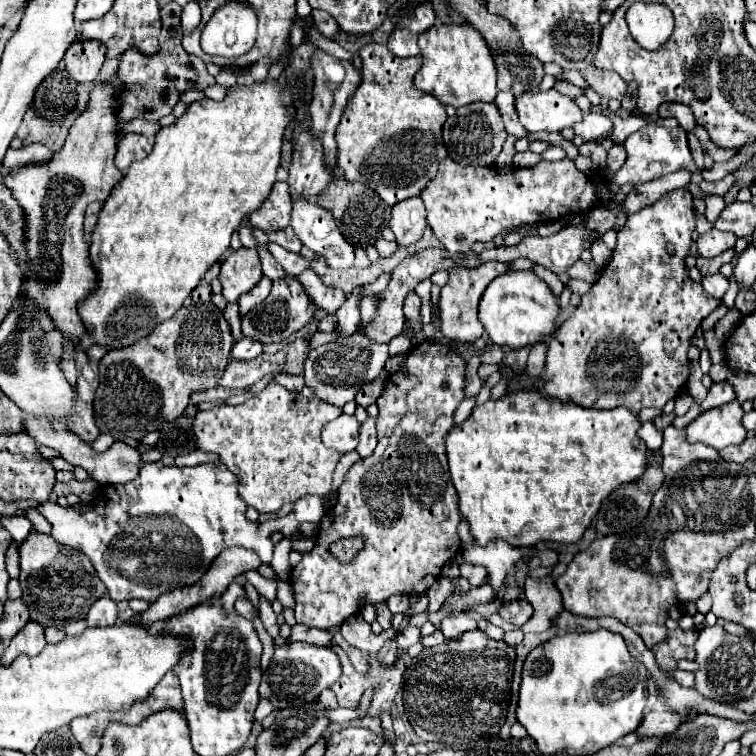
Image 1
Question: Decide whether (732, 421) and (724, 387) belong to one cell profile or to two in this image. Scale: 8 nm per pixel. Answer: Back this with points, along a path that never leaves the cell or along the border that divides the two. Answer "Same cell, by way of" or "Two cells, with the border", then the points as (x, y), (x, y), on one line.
Two cells, with the border (702, 412), (707, 412), (708, 410), (716, 409), (717, 407), (723, 406), (728, 402), (733, 402), (736, 399)

